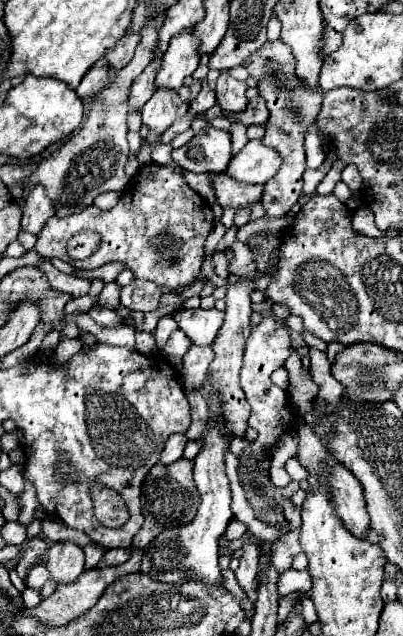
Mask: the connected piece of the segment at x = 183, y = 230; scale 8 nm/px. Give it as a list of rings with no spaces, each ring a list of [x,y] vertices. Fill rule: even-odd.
[[[149,163],[145,167],[139,167],[139,171],[131,177],[129,187],[125,187],[119,203],[111,211],[101,211],[91,205],[85,211],[73,213],[63,219],[51,217],[39,233],[33,249],[45,259],[57,257],[77,269],[95,269],[109,261],[121,261],[137,275],[137,279],[147,279],[161,287],[177,289],[181,285],[193,283],[201,275],[201,265],[205,257],[203,243],[213,227],[213,211],[203,201],[203,197],[187,185],[183,169],[179,165],[161,167]],[[79,229],[91,229],[101,233],[103,243],[99,251],[89,259],[67,259],[65,243]]]

